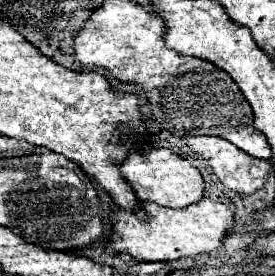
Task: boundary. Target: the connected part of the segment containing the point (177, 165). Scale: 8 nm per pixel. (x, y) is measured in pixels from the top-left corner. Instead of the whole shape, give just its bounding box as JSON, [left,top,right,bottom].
[121,149,205,209]

